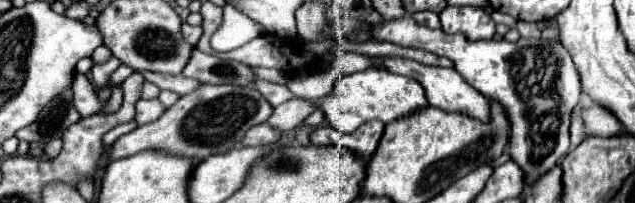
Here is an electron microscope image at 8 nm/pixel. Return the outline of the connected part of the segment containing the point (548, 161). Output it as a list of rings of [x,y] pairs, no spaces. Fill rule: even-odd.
[[[403,16],[383,20],[373,28],[373,38],[389,40],[401,46],[415,46],[445,56],[455,64],[455,70],[489,100],[497,100],[511,124],[507,152],[511,160],[523,168],[525,186],[533,186],[543,172],[555,168],[569,152],[569,126],[575,106],[581,102],[581,76],[573,68],[573,58],[561,42],[551,40],[475,40],[469,42],[463,34],[445,34],[419,26],[413,18]]]

